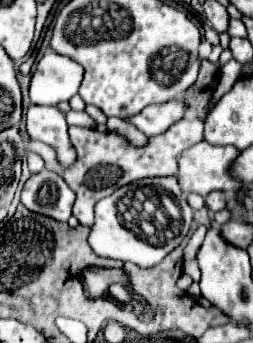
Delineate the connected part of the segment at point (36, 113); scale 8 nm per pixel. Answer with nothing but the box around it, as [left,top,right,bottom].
[27,105,75,165]

